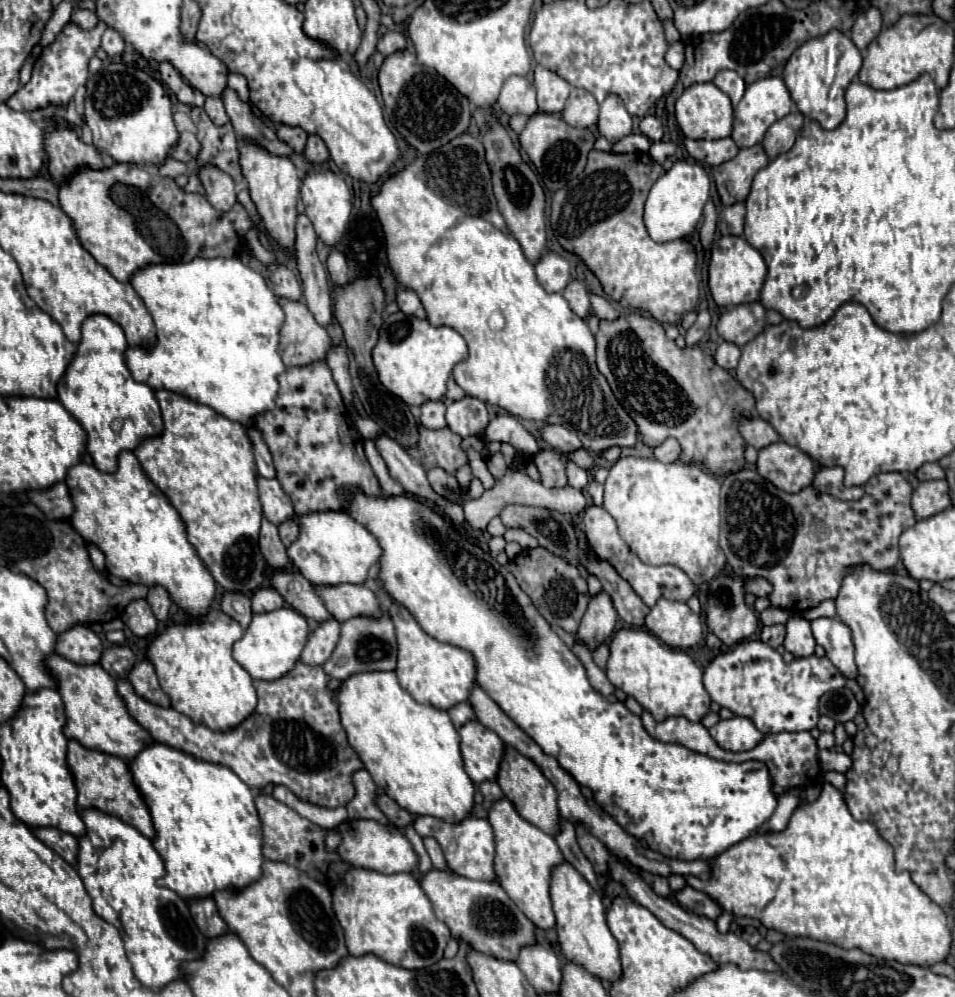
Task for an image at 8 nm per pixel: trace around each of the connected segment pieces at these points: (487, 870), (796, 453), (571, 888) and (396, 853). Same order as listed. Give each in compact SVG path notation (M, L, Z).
M421 815L421 817L417 817L413 827L421 837L433 837L441 845L445 861L447 861L447 865L453 873L457 873L461 877L467 877L467 879L481 879L481 881L493 881L495 879L495 871L493 871L493 855L495 855L493 831L491 831L491 825L487 823L487 819L479 819L479 817L469 815L463 821L449 823L445 819Z
M779 441L759 451L757 471L775 487L781 487L781 491L797 493L811 485L815 477L815 463L801 449Z
M563 861L551 871L551 901L557 919L559 945L565 959L583 965L591 975L613 981L621 977L619 945L605 921L605 905L601 895L583 879L583 875L569 863Z
M351 819L351 821L339 823L335 831L341 833L343 837L341 845L337 847L337 853L341 861L349 865L373 869L381 873L411 873L419 865L419 857L413 851L409 839L387 823L381 823L375 819Z

